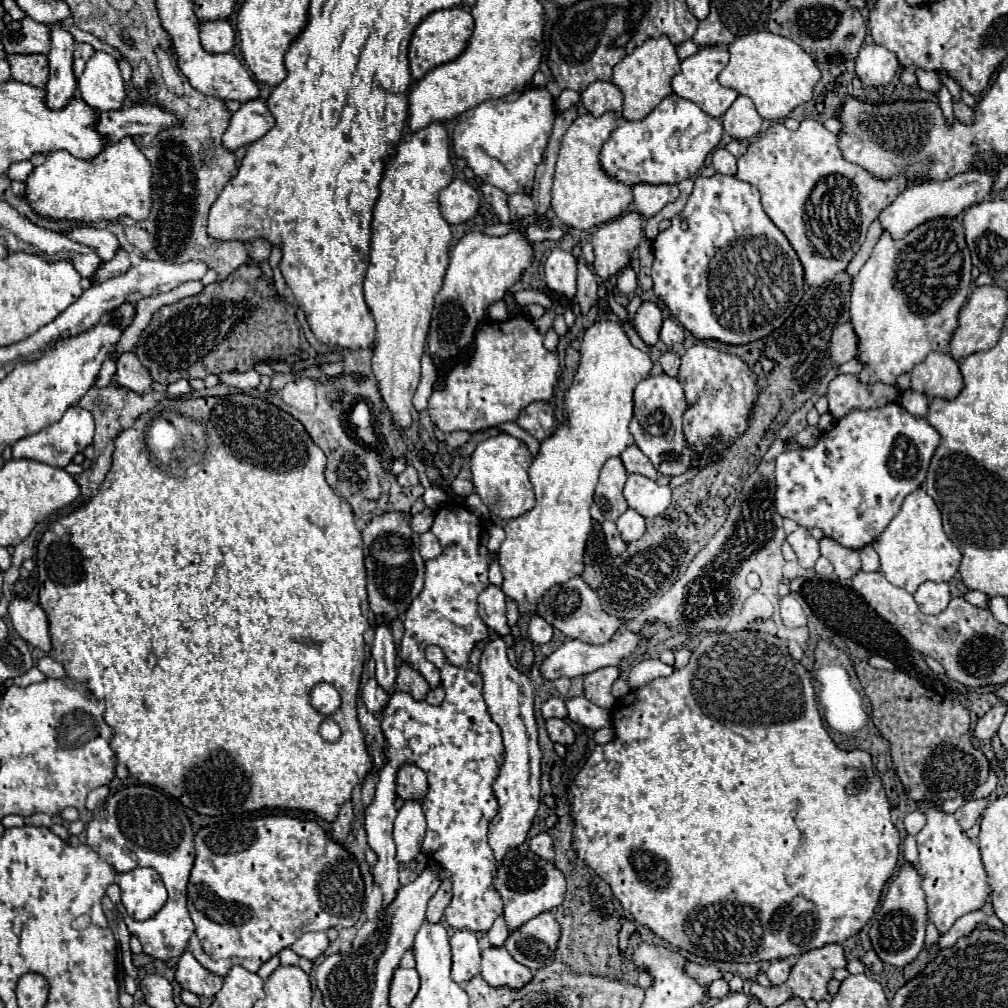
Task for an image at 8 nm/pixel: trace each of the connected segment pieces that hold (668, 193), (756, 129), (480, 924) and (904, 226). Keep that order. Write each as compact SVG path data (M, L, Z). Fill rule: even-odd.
M635 184L633 186L633 206L645 218L655 216L663 206L675 202L677 196L679 196L679 188L671 184L657 184L657 186Z
M737 96L731 108L721 116L721 124L733 140L749 140L761 132L763 120L747 96Z
M428 646L425 650L426 659L432 662L441 673L441 681L445 688L445 700L441 706L429 706L427 702L417 702L405 692L395 692L389 700L389 704L383 708L383 734L389 742L387 746L387 764L379 776L375 800L371 806L365 810L365 830L367 830L367 842L369 846L377 852L379 862L371 868L375 882L381 884L383 890L383 906L387 906L393 898L395 892L399 890L399 863L395 859L396 846L393 839L393 823L397 816L395 808L396 775L397 768L403 762L417 764L425 774L429 782L429 790L425 794L422 808L427 816L427 836L424 837L421 852L427 854L433 862L437 862L441 868L445 868L451 874L451 892L453 898L445 910L445 918L449 926L455 930L471 930L471 932L487 932L493 922L503 914L501 904L499 904L499 894L491 888L491 880L495 874L495 856L491 852L491 846L487 842L487 824L491 816L499 810L497 800L491 792L491 784L497 776L499 770L499 760L503 754L503 744L499 736L499 726L487 716L487 706L481 696L481 676L473 670L453 666L445 658L443 651L438 646Z
M973 170L973 172L959 174L959 176L945 180L945 182L929 182L929 184L911 186L907 190L903 190L885 210L881 210L881 214L879 214L881 228L883 228L883 232L889 232L893 240L901 240L911 230L915 230L917 226L921 226L929 220L957 218L971 204L983 202L985 198L991 196L993 180L995 180L995 174L981 174L981 172Z

